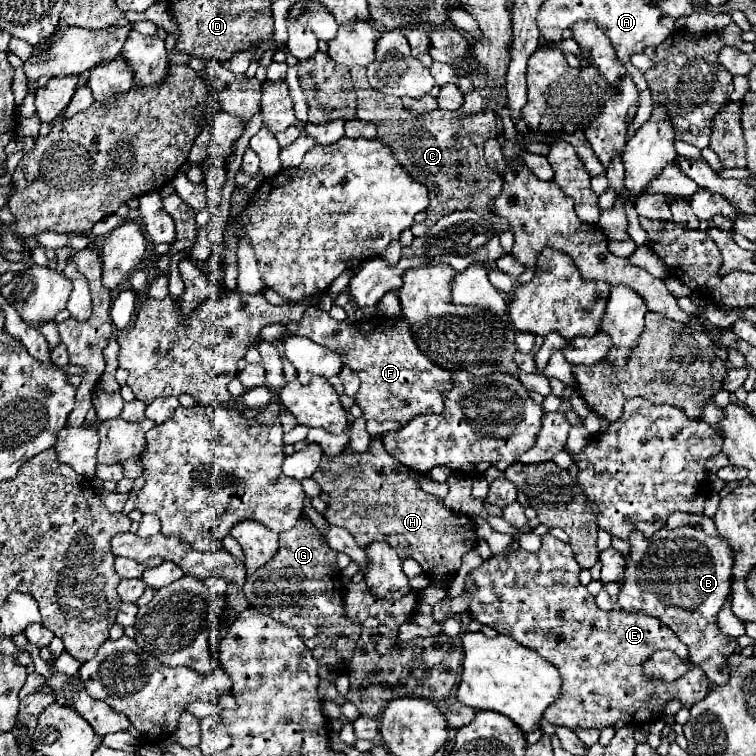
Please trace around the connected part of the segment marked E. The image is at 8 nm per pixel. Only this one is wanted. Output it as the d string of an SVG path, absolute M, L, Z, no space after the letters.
M550 533L542 537L542 547L536 553L528 553L524 549L504 549L504 553L484 561L478 569L470 571L466 577L466 591L470 593L470 615L482 625L496 629L500 635L510 635L518 643L528 649L534 649L538 655L548 659L562 675L562 697L546 709L546 721L556 727L568 727L572 731L578 729L604 729L614 727L618 721L624 721L632 727L644 727L658 717L662 717L664 705L670 699L680 699L684 707L692 707L708 695L710 681L704 677L702 669L692 667L678 681L664 683L660 679L650 679L642 675L642 663L652 657L658 649L668 649L678 657L686 659L688 647L676 637L672 629L668 629L660 619L654 619L644 613L628 613L628 611L602 611L594 603L594 597L588 593L584 585L580 585L580 565L576 563L574 551L570 545L558 541Z

